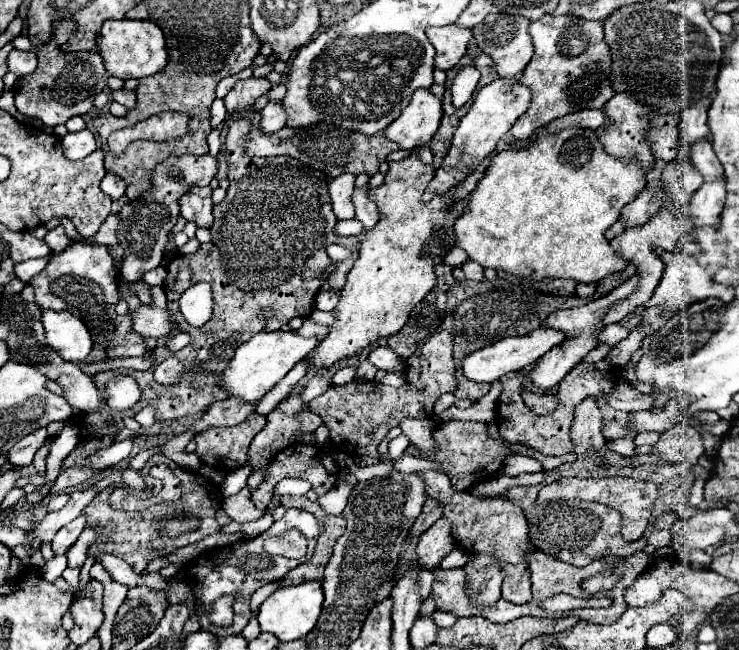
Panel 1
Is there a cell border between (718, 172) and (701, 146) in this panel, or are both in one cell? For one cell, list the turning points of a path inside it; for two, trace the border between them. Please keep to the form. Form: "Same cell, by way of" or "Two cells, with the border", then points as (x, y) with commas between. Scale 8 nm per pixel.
Same cell, by way of (703, 162)

